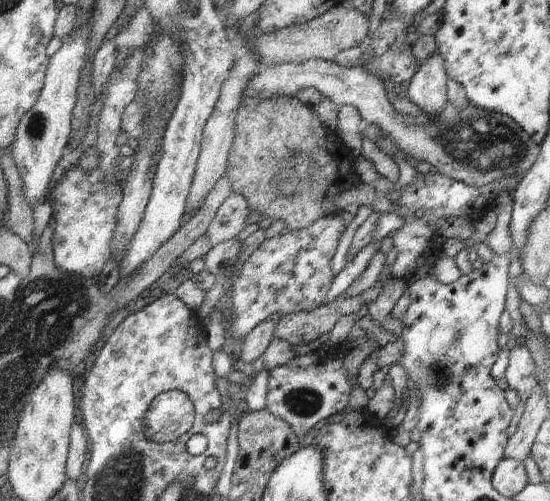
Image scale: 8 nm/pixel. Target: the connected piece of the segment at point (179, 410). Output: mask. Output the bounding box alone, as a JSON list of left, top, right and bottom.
[145,390,197,443]

